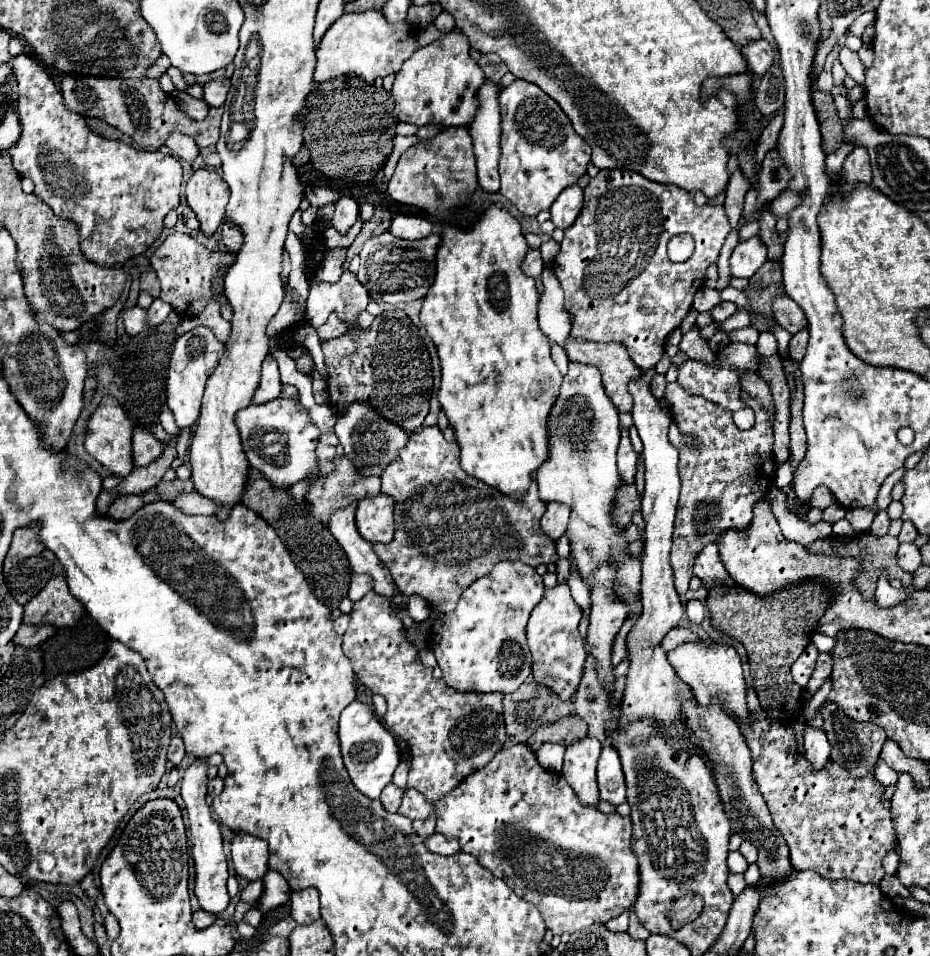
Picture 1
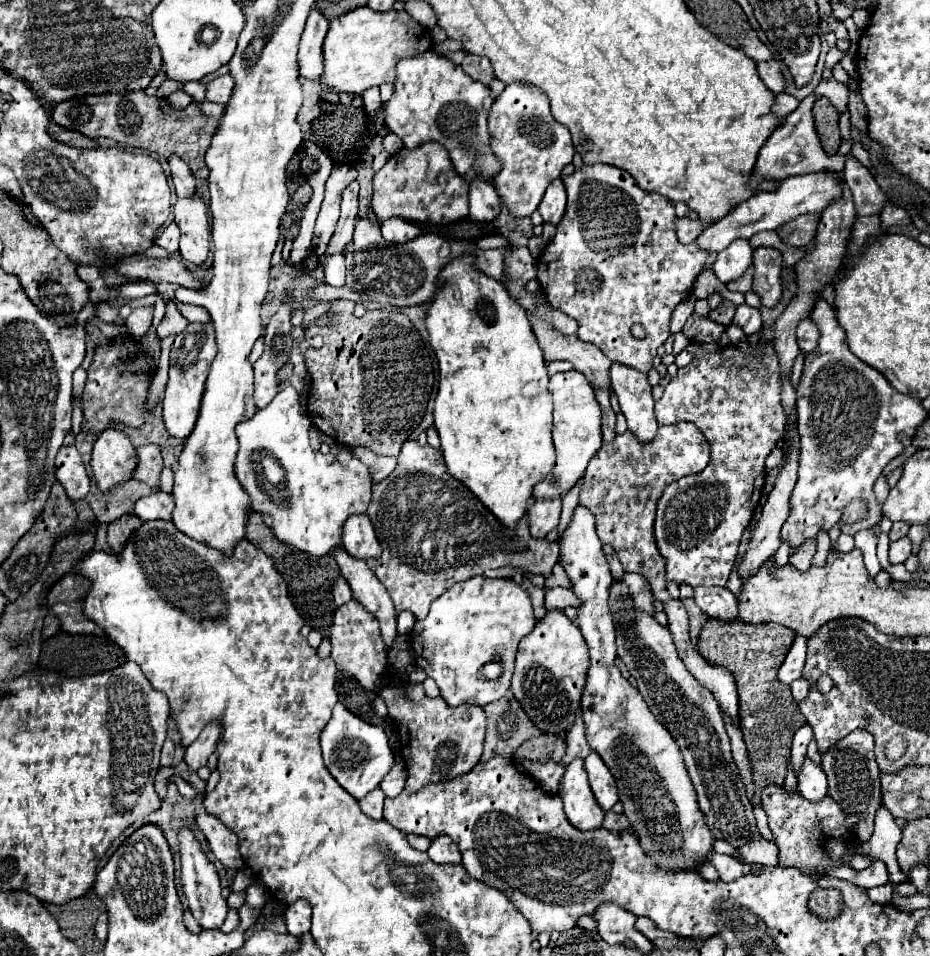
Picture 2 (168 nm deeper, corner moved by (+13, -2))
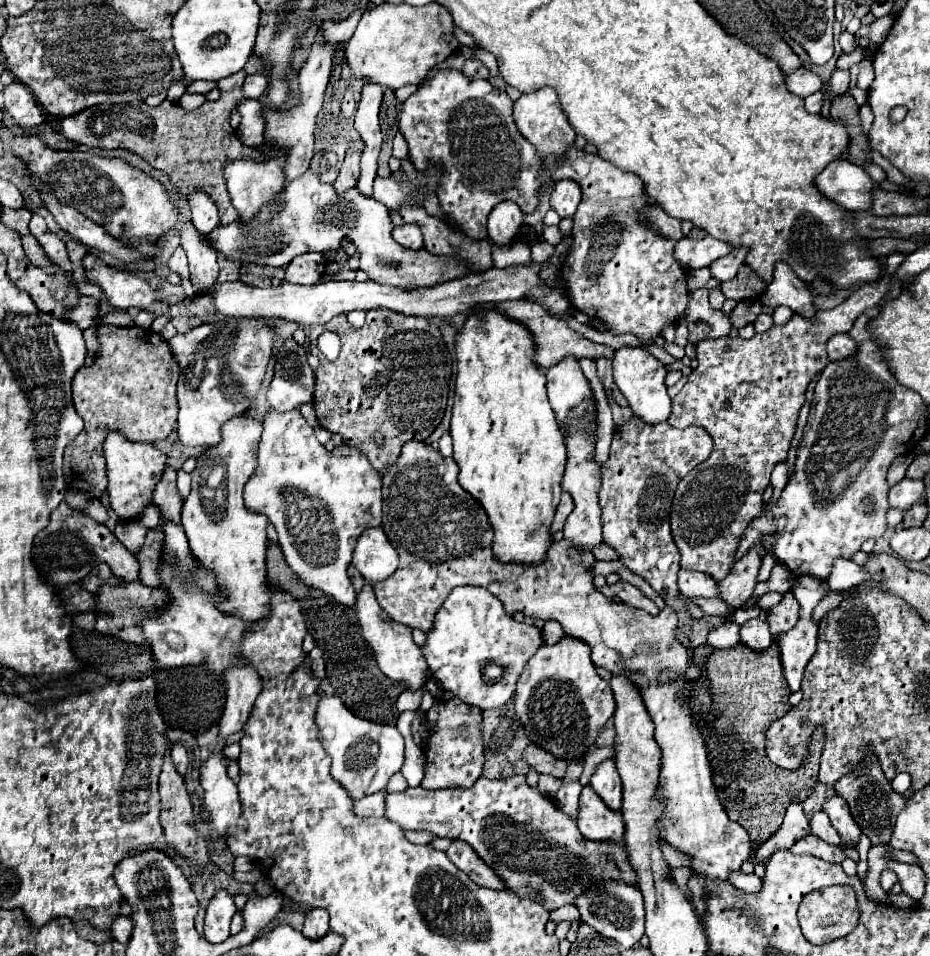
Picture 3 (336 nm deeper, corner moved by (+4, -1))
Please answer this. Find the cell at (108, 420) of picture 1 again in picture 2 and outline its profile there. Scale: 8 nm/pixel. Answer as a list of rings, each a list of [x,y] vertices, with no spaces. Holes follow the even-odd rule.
[[[105,428],[95,440],[91,468],[101,490],[109,490],[131,478],[137,466],[137,454],[131,440],[115,428]]]

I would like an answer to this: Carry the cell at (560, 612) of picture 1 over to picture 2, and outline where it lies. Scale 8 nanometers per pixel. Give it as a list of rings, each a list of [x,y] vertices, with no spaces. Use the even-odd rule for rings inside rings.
[[[553,608],[547,610],[545,616],[535,622],[533,632],[521,640],[511,690],[537,728],[565,736],[579,712],[587,666],[589,656],[579,628],[563,610]]]

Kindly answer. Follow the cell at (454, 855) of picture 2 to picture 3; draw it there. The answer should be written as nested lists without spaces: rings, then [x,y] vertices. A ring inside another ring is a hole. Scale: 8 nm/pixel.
[[[454,841],[450,845],[450,849],[446,851],[446,855],[474,883],[478,883],[482,887],[488,887],[488,889],[508,889],[506,883],[502,883],[502,879],[498,879],[498,875],[494,875],[494,871],[490,867],[486,867],[486,863],[482,863],[482,859],[478,859],[478,855],[474,853],[474,849],[468,843]]]

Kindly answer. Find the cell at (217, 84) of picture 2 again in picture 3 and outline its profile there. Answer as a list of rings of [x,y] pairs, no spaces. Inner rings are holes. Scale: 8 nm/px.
[[[256,73],[256,75],[246,77],[242,91],[244,91],[244,95],[246,95],[248,99],[258,99],[258,97],[266,91],[266,87],[268,87],[268,75]]]

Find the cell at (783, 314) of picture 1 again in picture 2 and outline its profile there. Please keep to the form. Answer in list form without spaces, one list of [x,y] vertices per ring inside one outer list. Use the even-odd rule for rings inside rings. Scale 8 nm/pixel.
[[[809,318],[801,320],[801,324],[797,324],[795,336],[797,336],[797,344],[803,352],[815,350],[815,346],[817,346],[817,326]]]

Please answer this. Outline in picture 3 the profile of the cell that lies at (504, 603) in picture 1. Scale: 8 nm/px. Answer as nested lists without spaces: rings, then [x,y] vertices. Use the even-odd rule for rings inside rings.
[[[456,587],[436,613],[434,629],[428,633],[428,643],[422,647],[422,653],[432,675],[440,681],[444,691],[450,691],[468,705],[496,709],[514,695],[518,675],[522,673],[526,661],[538,651],[538,647],[542,647],[542,643],[542,631],[534,625],[516,623],[512,617],[508,617],[502,603],[490,595],[490,591],[482,587]]]

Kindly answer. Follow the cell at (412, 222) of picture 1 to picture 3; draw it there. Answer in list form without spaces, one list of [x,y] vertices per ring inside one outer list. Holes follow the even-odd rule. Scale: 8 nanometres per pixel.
[[[400,225],[392,231],[392,237],[398,245],[406,247],[406,249],[422,249],[424,247],[424,241],[422,241],[422,231],[418,225]]]

